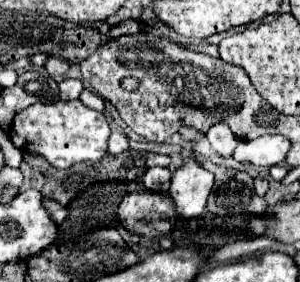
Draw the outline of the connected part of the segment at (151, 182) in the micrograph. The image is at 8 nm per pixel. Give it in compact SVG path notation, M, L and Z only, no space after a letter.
M152 167L144 173L142 183L146 185L146 189L154 193L166 193L170 187L170 179L172 179L172 173L166 167Z

